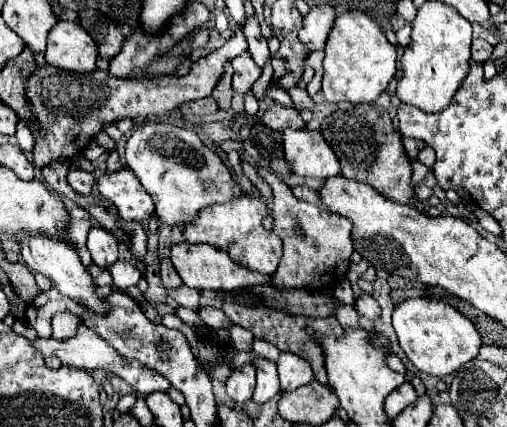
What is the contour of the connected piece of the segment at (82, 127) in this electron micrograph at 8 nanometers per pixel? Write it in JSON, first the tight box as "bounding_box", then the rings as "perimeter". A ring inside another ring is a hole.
{"bounding_box":[26,18,270,168],"perimeter":[[[248,18],[248,22],[246,20],[240,22],[238,28],[232,32],[230,40],[222,48],[196,60],[192,64],[192,70],[182,78],[176,78],[176,76],[114,78],[110,76],[108,70],[92,70],[92,72],[80,74],[80,72],[66,72],[50,64],[36,66],[34,76],[30,76],[30,80],[26,82],[26,98],[32,110],[32,118],[38,122],[38,128],[40,128],[40,132],[34,132],[34,148],[32,148],[34,164],[38,168],[44,168],[46,164],[58,158],[70,160],[82,154],[86,150],[86,144],[90,144],[92,138],[98,132],[102,132],[102,126],[106,124],[116,124],[122,118],[146,118],[150,114],[158,116],[184,102],[210,96],[222,76],[224,62],[232,60],[234,56],[246,50],[250,50],[258,66],[264,66],[266,62],[270,62],[268,42],[262,36],[260,24],[256,18]]]}

